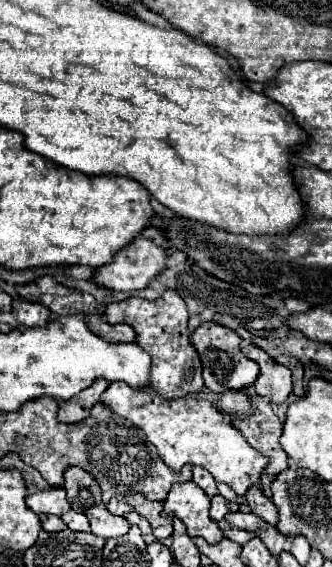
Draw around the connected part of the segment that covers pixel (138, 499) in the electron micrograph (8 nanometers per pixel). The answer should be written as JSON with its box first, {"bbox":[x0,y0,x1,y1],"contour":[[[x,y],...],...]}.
{"bbox":[124,493,162,527],"contour":[[[134,493],[134,495],[130,495],[130,497],[124,497],[124,501],[130,503],[136,513],[140,513],[142,517],[146,517],[146,519],[152,523],[152,527],[162,525],[162,523],[158,521],[158,517],[162,515],[162,503],[160,503],[160,501],[158,501],[158,503],[156,503],[156,501],[150,501],[150,499],[142,497],[142,493]]]}

